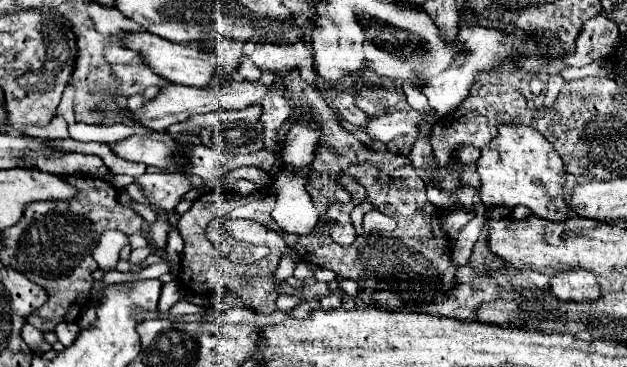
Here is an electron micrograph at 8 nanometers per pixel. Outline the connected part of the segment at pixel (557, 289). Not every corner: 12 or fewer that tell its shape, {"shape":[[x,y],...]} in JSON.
{"shape":[[572,269],[550,277],[550,291],[566,303],[598,301],[598,291],[584,295],[578,277],[588,271]]}

